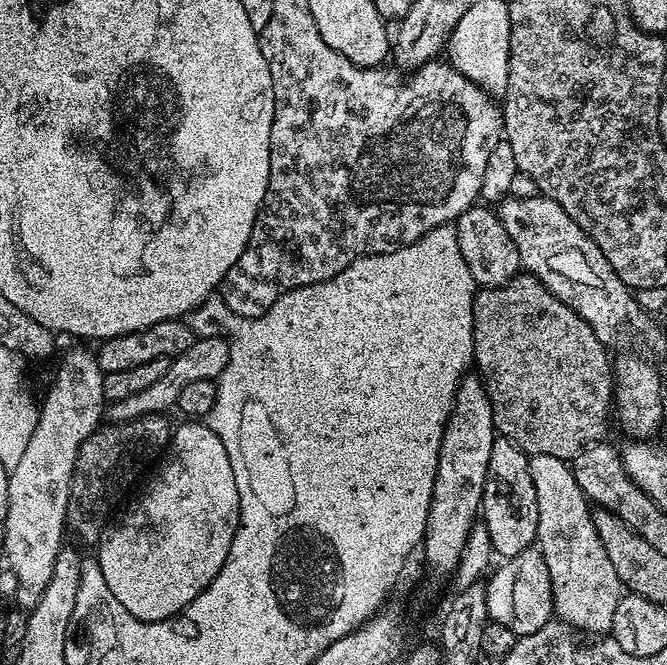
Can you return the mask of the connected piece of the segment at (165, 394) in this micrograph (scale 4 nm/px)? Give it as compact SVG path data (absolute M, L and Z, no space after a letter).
M202 336L197 338L190 346L190 350L186 350L182 354L171 357L168 361L168 369L166 374L162 374L162 378L158 378L158 382L144 390L140 390L136 394L130 394L129 397L121 400L113 400L107 405L106 416L109 421L119 422L122 420L136 420L139 416L151 416L153 414L167 413L167 408L170 409L178 402L178 394L182 394L182 386L187 386L190 382L202 382L203 380L216 380L222 370L226 370L226 362L228 361L228 341L222 336Z

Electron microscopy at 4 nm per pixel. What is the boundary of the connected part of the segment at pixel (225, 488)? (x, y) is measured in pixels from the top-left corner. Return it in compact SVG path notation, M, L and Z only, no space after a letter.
M184 423L188 424L180 424L177 428L175 425L174 431L171 433L166 455L163 457L164 465L161 466L160 473L153 478L152 488L146 489L144 497L125 514L124 521L116 529L113 527L101 539L98 545L100 553L95 553L94 556L100 563L102 578L106 578L106 586L110 586L110 594L114 594L114 598L118 598L118 602L122 602L122 606L126 606L126 610L130 610L130 614L134 614L134 618L146 622L158 622L171 616L177 616L183 608L190 606L190 602L194 602L194 598L198 598L198 594L202 594L202 590L206 590L206 586L210 586L210 582L214 582L218 570L222 570L222 566L226 562L226 554L230 554L230 542L234 542L236 527L240 524L238 486L234 482L234 469L230 466L230 454L226 454L226 446L222 446L218 434L214 434L214 430L208 427L207 423Z

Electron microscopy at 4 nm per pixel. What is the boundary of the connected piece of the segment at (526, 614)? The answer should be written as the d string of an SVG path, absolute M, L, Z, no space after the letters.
M536 546L527 548L517 556L507 557L501 564L504 565L486 580L484 597L489 617L503 628L509 628L518 638L534 634L534 630L546 626L554 616L552 583L540 549Z

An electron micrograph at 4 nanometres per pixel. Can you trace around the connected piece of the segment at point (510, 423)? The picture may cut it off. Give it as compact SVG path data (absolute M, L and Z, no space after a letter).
M517 274L510 282L506 282L497 288L481 287L477 291L476 297L472 299L474 368L484 384L486 394L490 398L494 426L503 439L517 444L522 451L528 453L529 457L538 454L550 454L550 458L562 458L571 462L581 450L589 448L591 444L599 444L605 439L604 431L608 428L608 419L611 416L613 419L614 416L614 364L610 356L608 360L608 352L609 349L606 345L598 342L594 330L590 330L588 323L577 312L570 310L570 306L566 306L566 302L559 300L536 276Z

